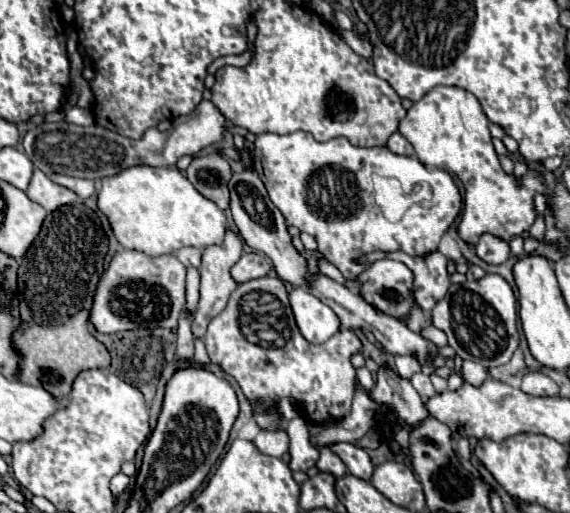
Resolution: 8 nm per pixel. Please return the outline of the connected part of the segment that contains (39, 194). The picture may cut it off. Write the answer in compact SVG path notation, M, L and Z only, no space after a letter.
M34 170L30 186L26 190L28 198L38 202L40 206L44 206L48 212L64 206L64 204L72 204L78 200L78 196L72 190L66 190L64 186L58 186L56 182L52 182L44 172Z

